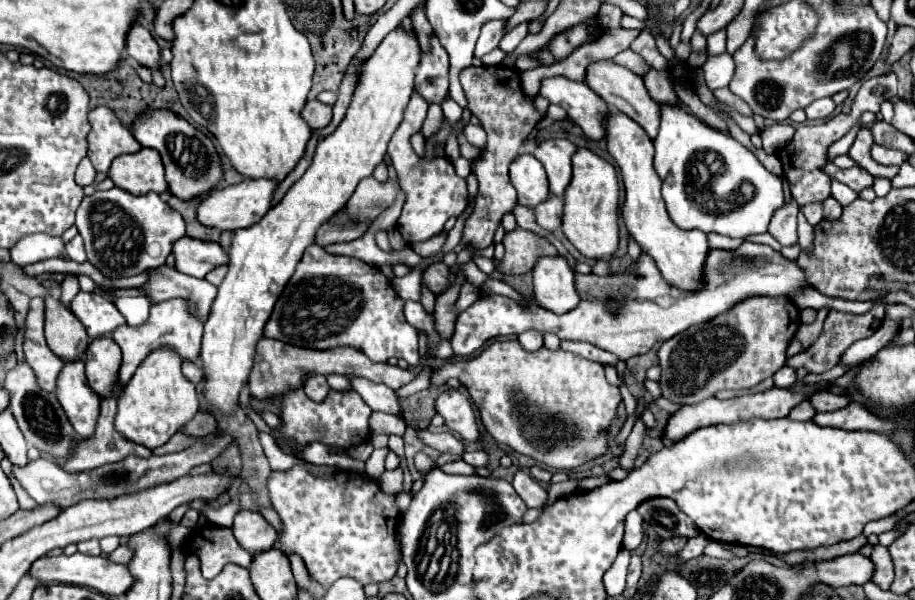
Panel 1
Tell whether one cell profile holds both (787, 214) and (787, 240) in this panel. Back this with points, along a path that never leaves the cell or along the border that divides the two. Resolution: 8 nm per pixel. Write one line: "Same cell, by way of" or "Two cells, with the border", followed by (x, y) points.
Same cell, by way of (777, 226)

